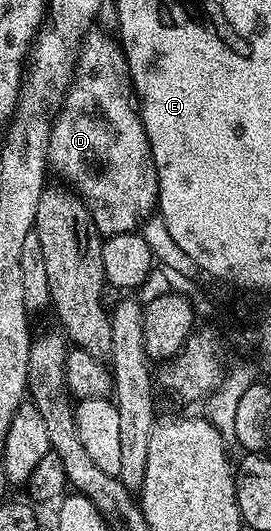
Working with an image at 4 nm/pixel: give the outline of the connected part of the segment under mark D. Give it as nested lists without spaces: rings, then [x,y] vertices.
[[[92,30],[83,41],[77,75],[51,126],[47,162],[54,175],[56,172],[64,176],[68,180],[64,181],[86,204],[104,238],[136,231],[156,211],[159,179],[149,138],[133,99],[131,75],[127,73],[122,47],[106,31]]]

